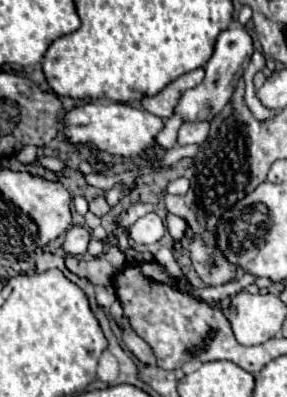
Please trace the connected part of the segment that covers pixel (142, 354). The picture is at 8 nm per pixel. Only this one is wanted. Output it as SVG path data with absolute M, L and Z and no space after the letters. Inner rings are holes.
M122 319L122 327L124 327L124 331L122 331L122 341L124 341L126 349L128 349L138 361L142 361L142 363L146 363L146 365L156 365L156 357L154 357L152 349L148 347L146 341L142 341L140 337L136 337L136 333L128 327L126 319Z

